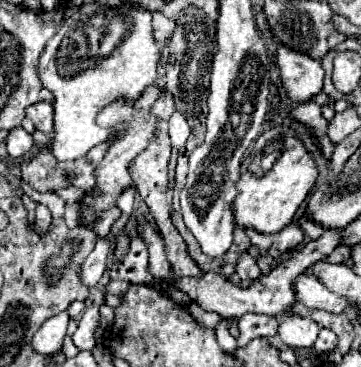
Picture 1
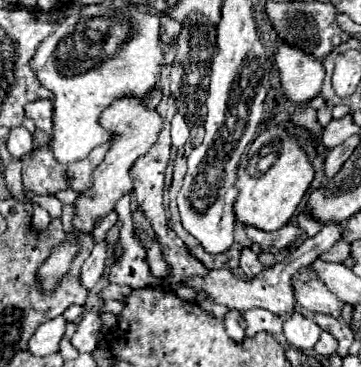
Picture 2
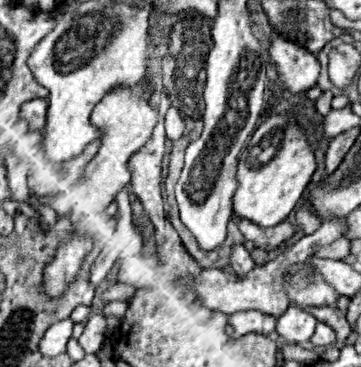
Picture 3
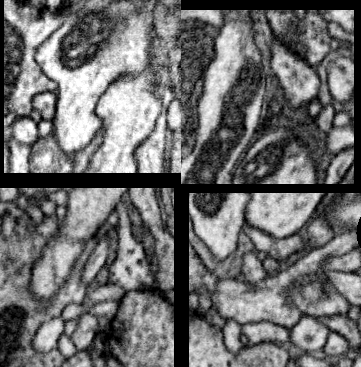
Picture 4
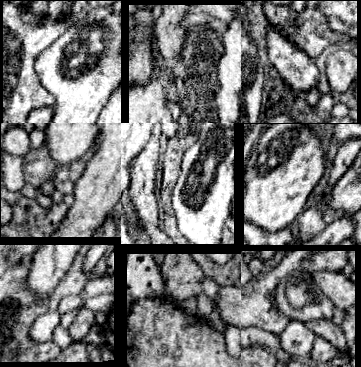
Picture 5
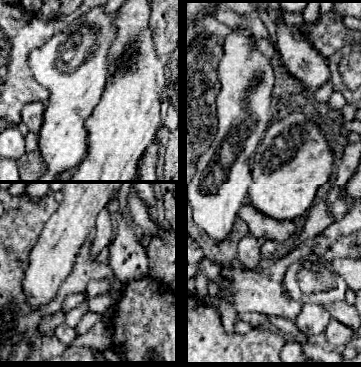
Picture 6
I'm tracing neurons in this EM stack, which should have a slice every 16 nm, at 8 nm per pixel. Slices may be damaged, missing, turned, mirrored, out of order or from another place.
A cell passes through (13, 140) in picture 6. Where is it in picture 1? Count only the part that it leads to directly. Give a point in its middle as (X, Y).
(20, 141)

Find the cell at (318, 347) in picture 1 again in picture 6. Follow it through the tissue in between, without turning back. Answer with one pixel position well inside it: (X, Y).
(339, 335)

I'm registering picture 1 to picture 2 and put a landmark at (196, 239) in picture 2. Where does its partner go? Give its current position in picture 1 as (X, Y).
(195, 238)

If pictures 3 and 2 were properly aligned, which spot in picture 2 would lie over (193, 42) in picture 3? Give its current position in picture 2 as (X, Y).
(199, 49)

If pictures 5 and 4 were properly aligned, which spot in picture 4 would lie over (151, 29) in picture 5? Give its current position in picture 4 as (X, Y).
(146, 15)

